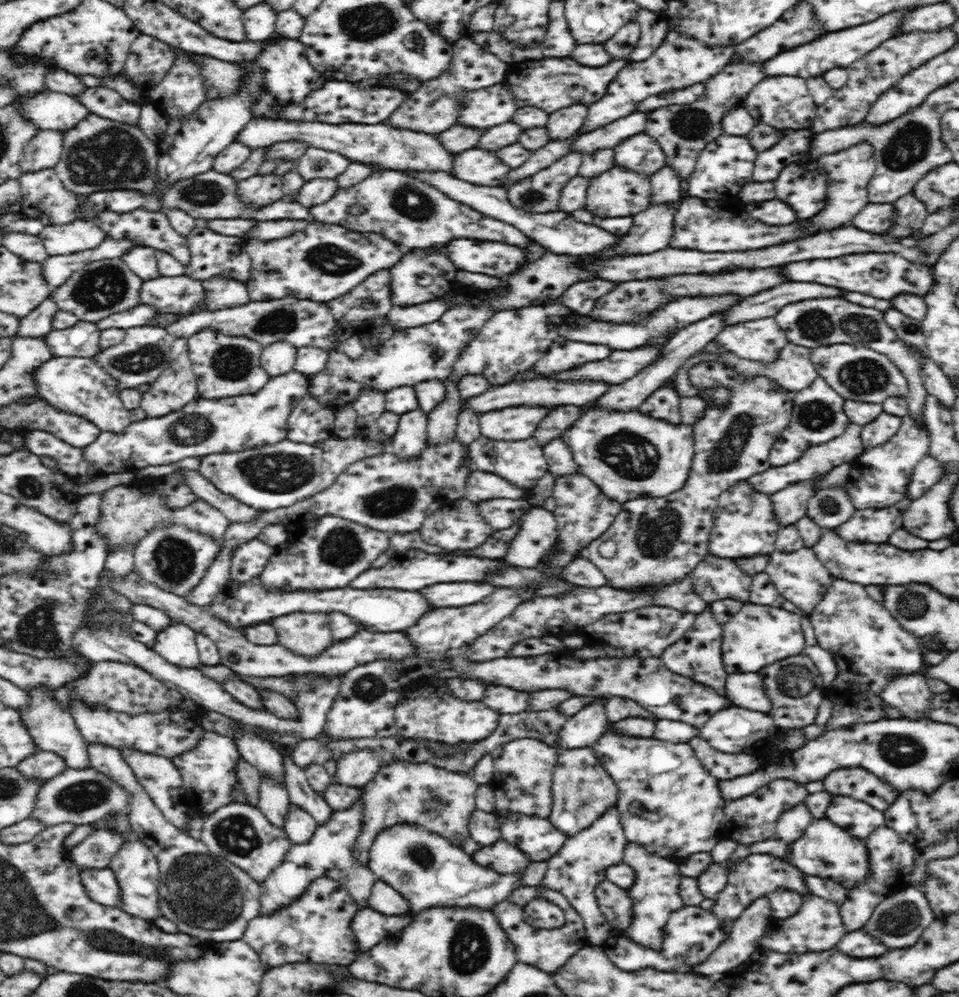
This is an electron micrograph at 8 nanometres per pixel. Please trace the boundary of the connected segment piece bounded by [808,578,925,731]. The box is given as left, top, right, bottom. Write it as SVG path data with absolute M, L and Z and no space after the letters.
M834 578L808 618L821 648L828 650L838 665L838 676L822 694L833 702L832 717L825 730L886 720L883 715L886 704L878 694L886 688L890 678L920 672L925 662L914 634L906 632L882 604L870 598L864 586L840 578Z

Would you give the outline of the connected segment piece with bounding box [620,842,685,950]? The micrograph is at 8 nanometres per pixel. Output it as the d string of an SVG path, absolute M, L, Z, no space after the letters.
M627 842L624 848L623 863L634 869L636 880L627 889L628 896L632 900L634 920L628 928L620 930L621 934L628 934L634 942L638 942L642 946L650 946L654 950L660 950L662 930L665 929L664 924L666 924L669 914L685 905L679 893L680 878L682 878L678 868L679 861L649 854L643 846Z

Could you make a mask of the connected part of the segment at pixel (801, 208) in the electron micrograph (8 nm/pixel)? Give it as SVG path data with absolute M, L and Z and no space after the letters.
M806 154L802 159L786 166L776 181L773 182L775 198L783 200L794 210L797 220L806 220L818 214L825 205L826 187L828 187L828 173L820 168L819 162L808 157Z

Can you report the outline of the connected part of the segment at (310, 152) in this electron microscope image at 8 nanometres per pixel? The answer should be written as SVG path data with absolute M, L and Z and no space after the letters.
M310 147L295 164L302 179L309 182L313 179L336 179L347 170L351 160L334 152Z

